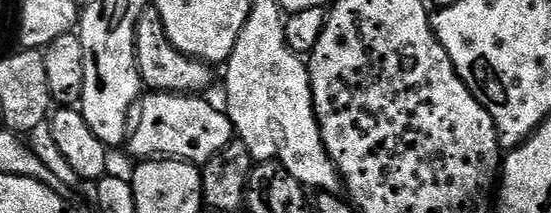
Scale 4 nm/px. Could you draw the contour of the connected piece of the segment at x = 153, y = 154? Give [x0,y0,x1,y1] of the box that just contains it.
[127,92,235,166]

